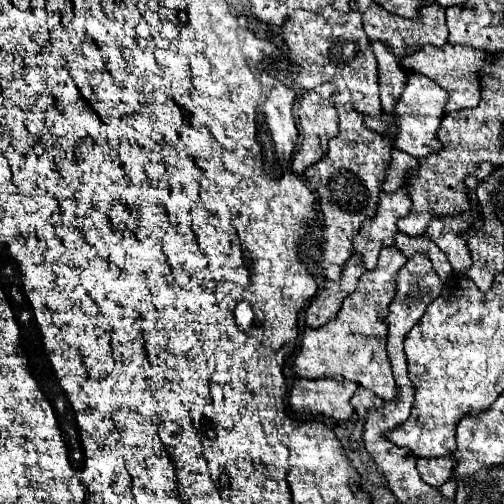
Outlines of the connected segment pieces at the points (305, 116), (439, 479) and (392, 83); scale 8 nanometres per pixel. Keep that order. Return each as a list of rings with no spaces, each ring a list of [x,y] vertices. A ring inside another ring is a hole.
[[[320,84],[308,92],[304,92],[298,108],[298,124],[300,124],[300,146],[292,158],[292,172],[302,174],[308,166],[318,162],[328,152],[328,140],[338,134],[338,112],[330,102],[330,96],[334,92],[332,84]]]
[[[436,456],[436,458],[418,458],[416,464],[422,480],[434,488],[442,486],[448,478],[452,478],[454,460],[452,456]]]
[[[380,40],[372,42],[372,50],[378,60],[378,84],[380,84],[380,100],[386,112],[392,112],[392,106],[400,98],[400,92],[404,90],[404,84],[408,80],[408,72],[398,64],[396,56],[380,44]]]

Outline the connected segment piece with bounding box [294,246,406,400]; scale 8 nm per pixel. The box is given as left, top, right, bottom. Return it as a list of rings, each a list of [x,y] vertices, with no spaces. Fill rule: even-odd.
[[[396,246],[382,248],[376,268],[360,276],[356,292],[344,300],[336,318],[316,330],[304,328],[298,352],[294,356],[294,374],[298,378],[342,376],[362,388],[372,390],[382,400],[392,400],[396,396],[396,382],[386,356],[386,316],[390,300],[396,292],[394,278],[404,262],[406,256]],[[348,340],[354,340],[354,343],[348,346]]]

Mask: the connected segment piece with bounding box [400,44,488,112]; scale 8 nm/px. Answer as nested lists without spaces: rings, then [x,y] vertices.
[[[446,44],[444,48],[436,48],[436,46],[424,46],[420,48],[420,52],[414,52],[412,56],[404,56],[404,60],[400,60],[400,64],[416,74],[424,74],[430,80],[434,80],[438,86],[446,88],[446,92],[450,94],[448,104],[444,106],[446,112],[456,112],[456,110],[464,110],[464,108],[476,108],[480,102],[480,82],[478,82],[478,70],[482,68],[482,64],[486,62],[488,54],[468,48],[468,46],[452,46]]]

